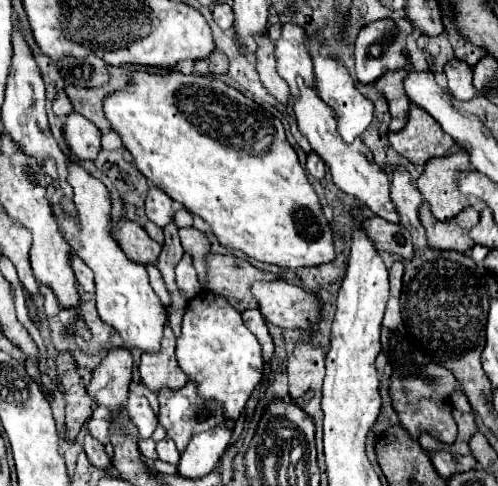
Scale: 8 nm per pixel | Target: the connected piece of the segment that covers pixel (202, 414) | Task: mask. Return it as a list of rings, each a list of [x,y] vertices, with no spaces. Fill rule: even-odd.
[[[187,382],[177,392],[169,390],[169,388],[163,388],[159,392],[159,414],[157,414],[157,418],[159,418],[159,424],[167,432],[167,438],[171,438],[175,442],[175,446],[177,446],[179,452],[185,452],[185,446],[189,444],[189,440],[195,434],[227,424],[227,416],[223,412],[223,404],[219,400],[215,400],[215,398],[205,398],[203,400],[199,396],[197,386],[193,382]]]

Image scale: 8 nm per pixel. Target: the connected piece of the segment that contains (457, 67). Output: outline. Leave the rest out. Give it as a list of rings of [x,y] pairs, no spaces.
[[[451,58],[445,64],[445,76],[449,80],[449,92],[457,100],[471,100],[475,96],[475,86],[473,86],[473,74],[471,66],[465,60]]]

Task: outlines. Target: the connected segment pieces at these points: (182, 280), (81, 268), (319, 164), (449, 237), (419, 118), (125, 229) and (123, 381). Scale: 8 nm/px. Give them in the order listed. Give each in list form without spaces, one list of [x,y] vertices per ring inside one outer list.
[[[187,252],[179,260],[179,264],[175,268],[175,276],[177,276],[179,290],[183,290],[187,298],[193,298],[193,296],[197,296],[201,292],[199,282],[197,282],[197,272],[193,268],[193,260],[191,260],[191,256]]]
[[[71,254],[71,268],[73,268],[73,272],[75,272],[75,278],[77,278],[77,282],[79,282],[79,286],[85,290],[85,292],[89,292],[89,294],[93,294],[95,292],[95,284],[93,284],[93,272],[75,256],[75,254]]]
[[[311,152],[311,154],[307,156],[307,170],[309,170],[311,176],[317,178],[317,180],[321,180],[321,178],[325,176],[325,164],[323,164],[323,160],[321,160],[315,152]]]
[[[423,202],[419,208],[419,218],[427,230],[431,246],[443,250],[459,250],[459,252],[467,252],[475,246],[475,242],[469,238],[469,230],[479,222],[477,210],[463,208],[451,222],[439,222],[431,214],[429,204]]]
[[[411,104],[407,126],[399,132],[389,132],[389,142],[399,154],[407,156],[407,160],[417,166],[447,154],[455,146],[455,140],[443,132],[439,122],[417,104]]]
[[[121,220],[115,228],[115,238],[119,240],[123,252],[137,264],[155,264],[161,254],[161,244],[151,240],[149,234],[131,220]]]
[[[109,348],[107,356],[91,372],[87,392],[109,412],[125,406],[133,376],[133,356],[127,348]]]

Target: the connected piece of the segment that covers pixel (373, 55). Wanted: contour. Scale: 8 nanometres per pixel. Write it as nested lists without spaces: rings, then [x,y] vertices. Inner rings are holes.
[[[405,16],[383,18],[383,20],[365,24],[355,42],[355,70],[357,70],[359,82],[369,84],[369,82],[375,82],[379,76],[383,76],[383,72],[407,68],[409,66],[409,50],[407,50],[405,40],[411,32],[413,32],[413,24]]]

